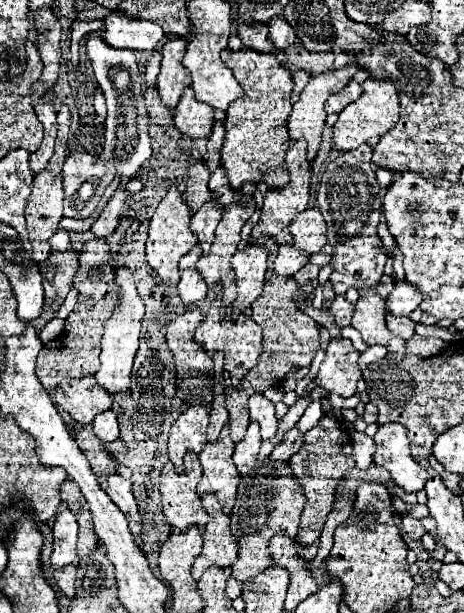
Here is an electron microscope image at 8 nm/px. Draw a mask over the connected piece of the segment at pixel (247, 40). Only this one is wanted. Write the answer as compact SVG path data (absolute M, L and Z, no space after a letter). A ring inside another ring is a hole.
M263 23L241 25L239 31L237 31L237 35L243 39L245 47L249 47L249 49L263 51L263 53L275 53L275 51L279 51L269 41L269 37L267 37L267 25L263 25Z

